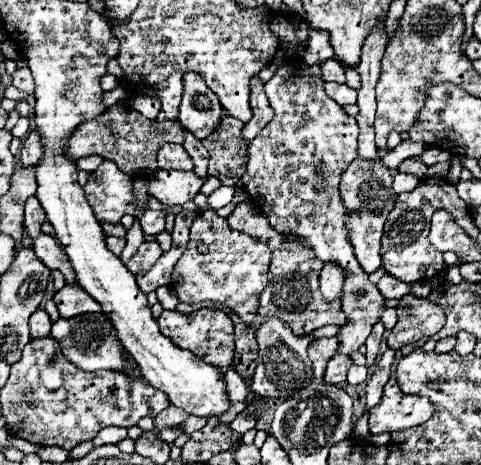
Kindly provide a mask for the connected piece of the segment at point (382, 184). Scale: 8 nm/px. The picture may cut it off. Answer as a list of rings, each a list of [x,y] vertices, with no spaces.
[[[355,157],[339,183],[341,201],[345,207],[351,207],[351,209],[365,209],[371,213],[387,215],[395,205],[395,191],[391,183],[393,183],[393,173],[379,159],[369,161],[363,157]]]

